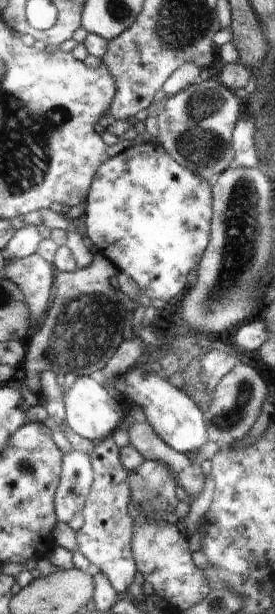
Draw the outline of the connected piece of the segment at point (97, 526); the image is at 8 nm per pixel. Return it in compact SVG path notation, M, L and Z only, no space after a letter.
M112 438L94 444L94 452L90 456L93 482L82 511L84 525L77 531L78 551L92 567L98 567L105 573L116 593L124 593L132 585L137 572L131 552L134 519L127 510L131 501L129 472L122 465L119 448Z

